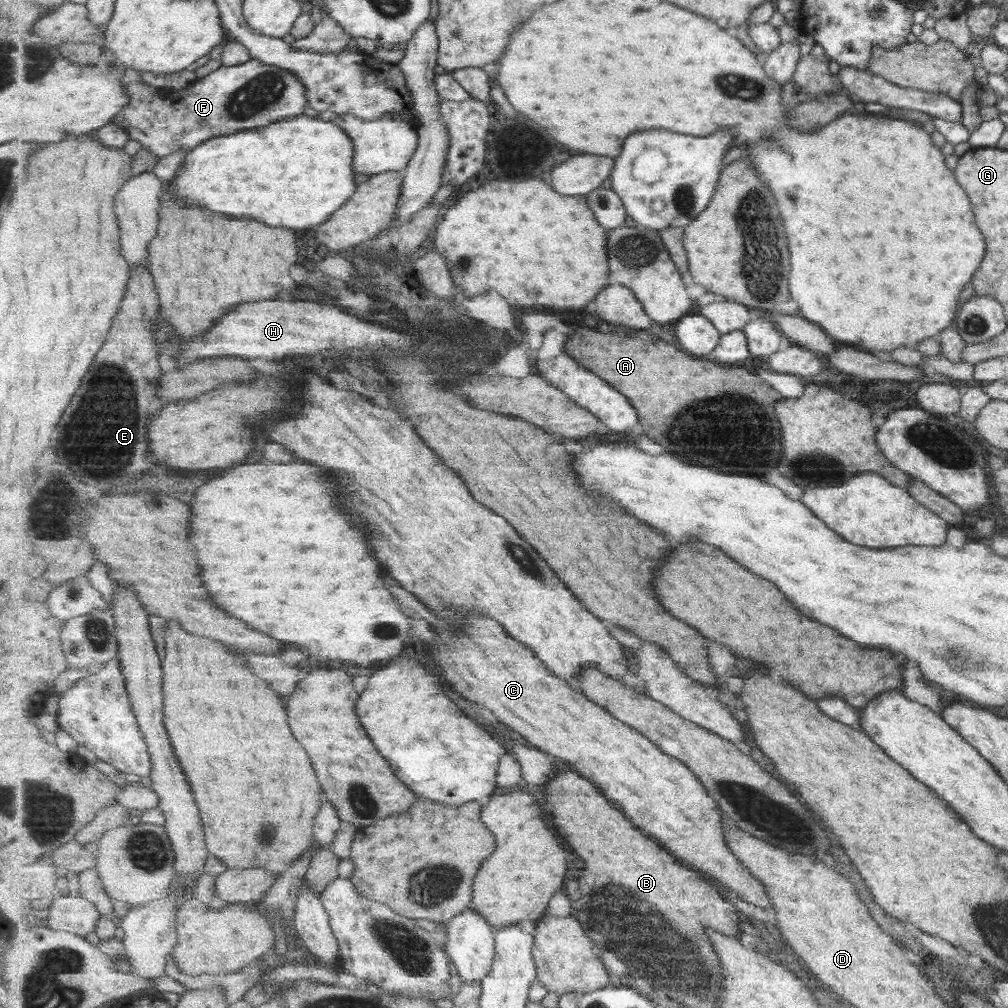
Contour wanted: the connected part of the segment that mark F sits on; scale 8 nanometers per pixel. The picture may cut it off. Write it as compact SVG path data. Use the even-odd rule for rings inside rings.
M251 59L240 65L221 65L215 72L198 78L185 90L158 89L153 85L140 83L126 84L130 101L112 123L125 128L132 140L149 149L158 159L172 152L191 152L206 140L217 136L229 136L241 131L251 131L276 123L279 120L295 118L308 107L308 96L304 82L290 70L275 68L262 60Z

